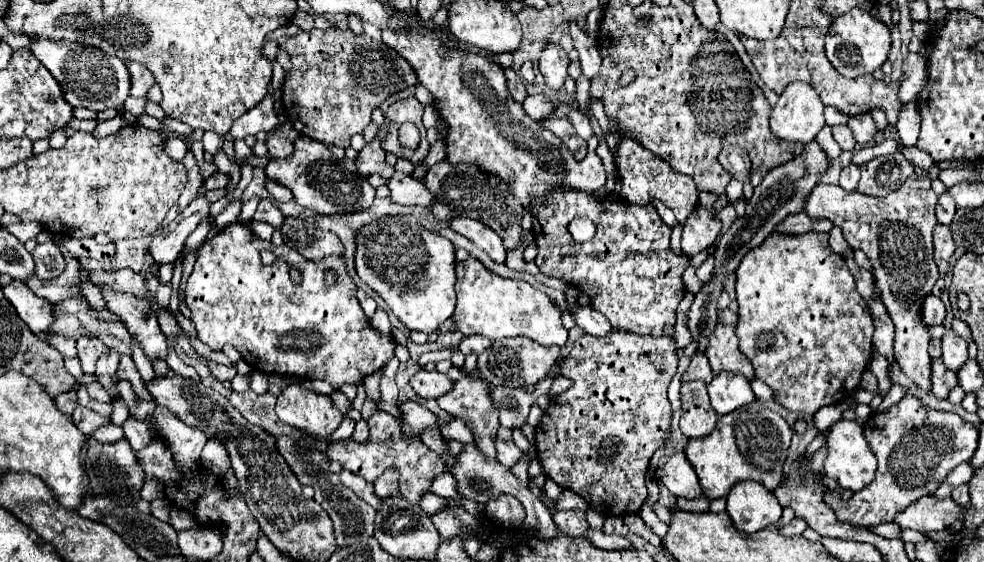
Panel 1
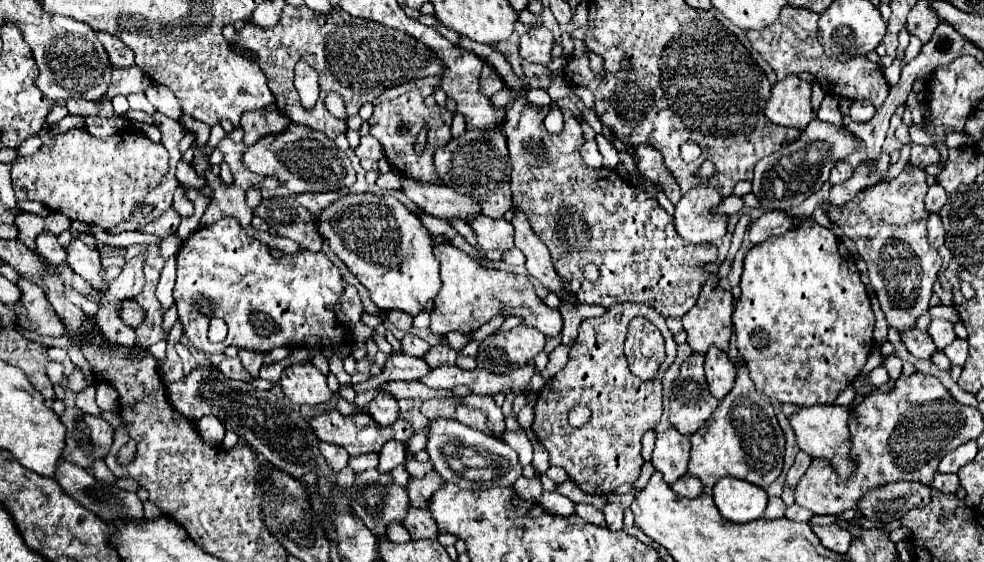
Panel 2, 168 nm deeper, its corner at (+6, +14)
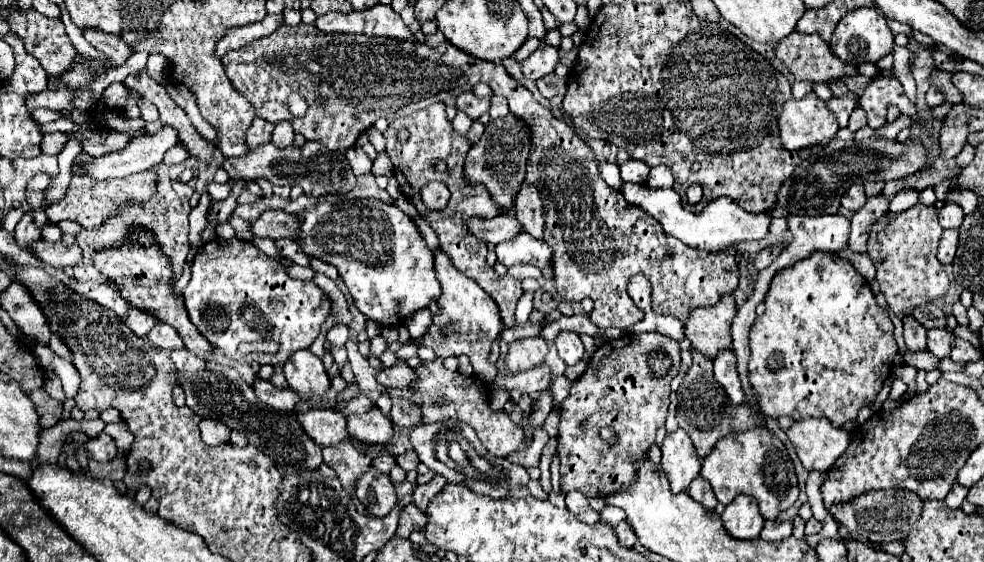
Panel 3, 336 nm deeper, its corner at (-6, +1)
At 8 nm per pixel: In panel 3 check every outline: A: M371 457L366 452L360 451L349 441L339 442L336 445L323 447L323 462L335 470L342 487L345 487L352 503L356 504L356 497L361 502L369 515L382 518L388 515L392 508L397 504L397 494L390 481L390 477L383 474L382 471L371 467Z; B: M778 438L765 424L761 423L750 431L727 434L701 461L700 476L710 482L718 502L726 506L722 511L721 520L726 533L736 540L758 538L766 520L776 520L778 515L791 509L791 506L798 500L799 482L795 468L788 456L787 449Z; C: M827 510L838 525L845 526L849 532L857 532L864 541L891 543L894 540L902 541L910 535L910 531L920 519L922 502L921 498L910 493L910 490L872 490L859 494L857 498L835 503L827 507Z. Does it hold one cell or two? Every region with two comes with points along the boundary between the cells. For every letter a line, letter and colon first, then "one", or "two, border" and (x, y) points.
A: two, border (371, 467), (355, 481), (353, 493), (356, 496)
B: two, border (725, 505), (739, 493), (752, 496), (757, 504), (758, 512), (764, 521)
C: one

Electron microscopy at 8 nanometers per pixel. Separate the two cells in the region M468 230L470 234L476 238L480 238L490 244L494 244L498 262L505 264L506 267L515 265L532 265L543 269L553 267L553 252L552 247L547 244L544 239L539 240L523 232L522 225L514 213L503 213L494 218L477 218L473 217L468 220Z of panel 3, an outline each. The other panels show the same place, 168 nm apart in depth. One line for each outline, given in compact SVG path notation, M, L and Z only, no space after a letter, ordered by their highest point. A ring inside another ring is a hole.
M503 213L494 218L473 217L468 220L468 230L476 238L480 238L496 247L498 243L513 240L523 229L514 213Z
M523 232L514 237L513 240L498 243L495 247L498 262L506 267L515 265L532 265L543 269L553 267L552 247L544 239L539 240Z

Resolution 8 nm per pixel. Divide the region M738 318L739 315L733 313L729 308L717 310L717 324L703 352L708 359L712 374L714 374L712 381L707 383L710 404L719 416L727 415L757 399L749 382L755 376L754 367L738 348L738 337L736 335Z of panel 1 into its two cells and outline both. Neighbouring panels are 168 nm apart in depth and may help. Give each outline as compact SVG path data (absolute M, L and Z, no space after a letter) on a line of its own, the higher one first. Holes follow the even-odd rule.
M729 308L717 310L717 324L703 353L708 359L712 374L719 375L726 371L742 374L745 379L751 380L755 376L754 367L738 348L738 318L739 315Z
M726 371L714 375L712 381L707 383L707 390L711 407L719 416L727 415L757 399L750 388L749 380L745 379L744 375Z

